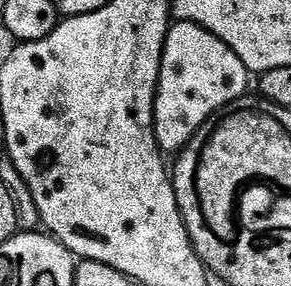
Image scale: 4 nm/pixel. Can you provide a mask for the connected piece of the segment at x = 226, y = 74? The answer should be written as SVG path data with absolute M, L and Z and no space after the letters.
M171 22L170 31L164 41L158 74L158 92L154 98L154 135L163 152L170 153L176 150L178 143L185 144L207 120L217 116L223 109L237 104L250 79L252 83L251 72L247 71L244 61L240 61L240 57L236 57L236 53L232 53L232 49L224 45L220 37L195 23Z

